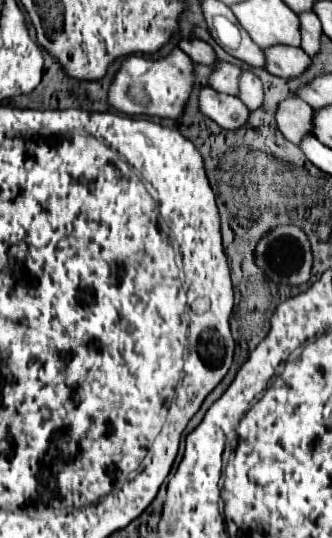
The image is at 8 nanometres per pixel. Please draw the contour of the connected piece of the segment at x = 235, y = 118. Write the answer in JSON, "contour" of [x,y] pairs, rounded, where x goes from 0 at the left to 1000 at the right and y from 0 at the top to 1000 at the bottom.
{"contour":[[[614,162],[602,169],[602,203],[669,240],[693,240],[693,243],[735,236],[753,217],[753,203],[717,180],[657,173],[639,162]]]}

